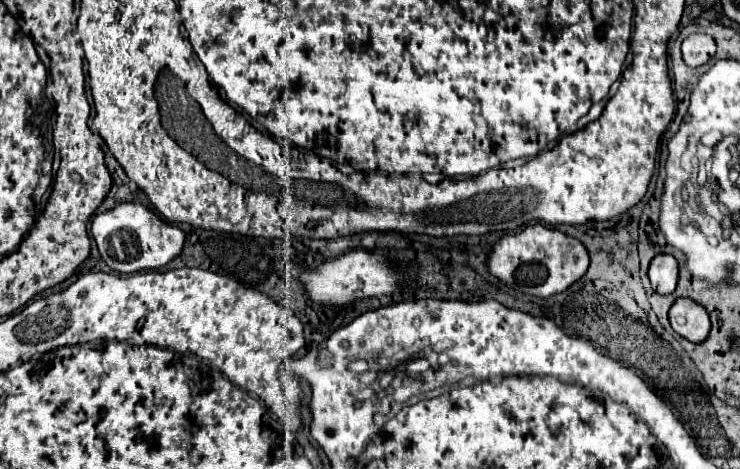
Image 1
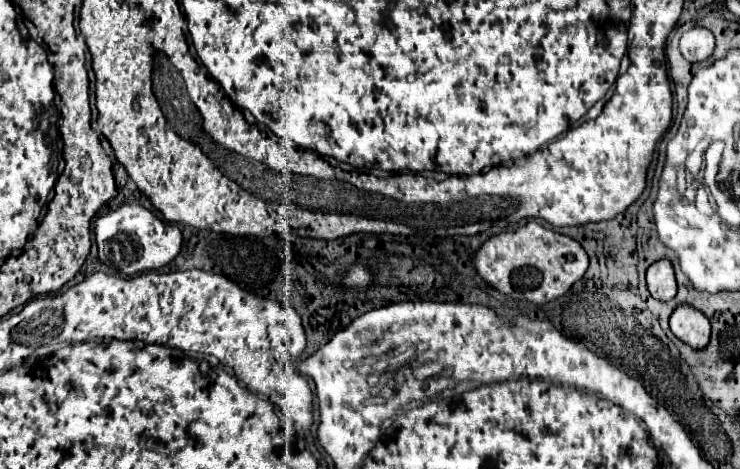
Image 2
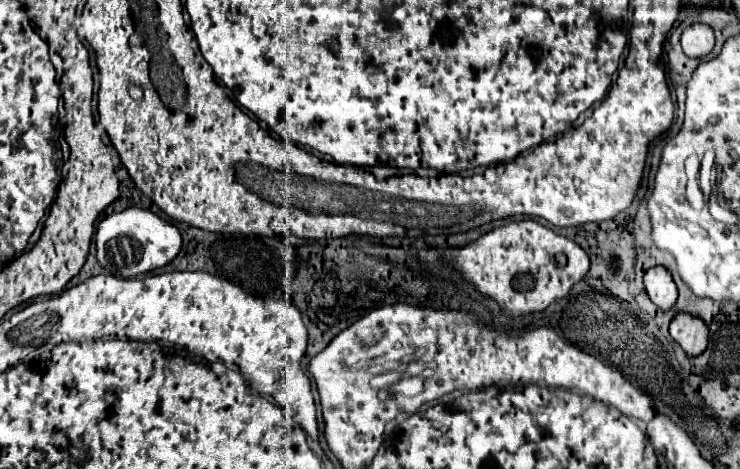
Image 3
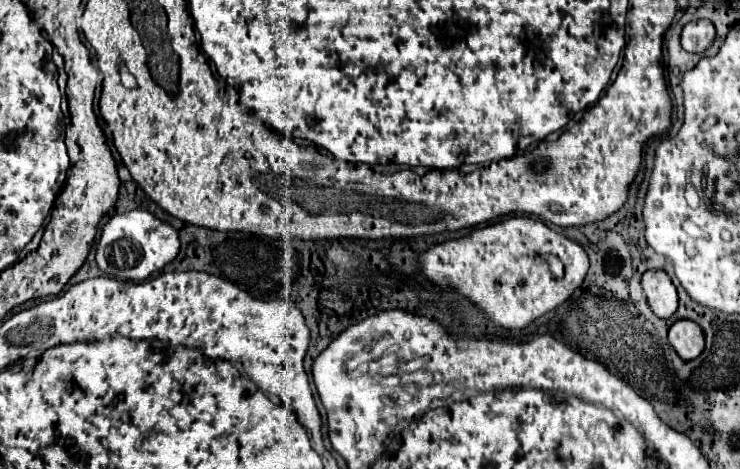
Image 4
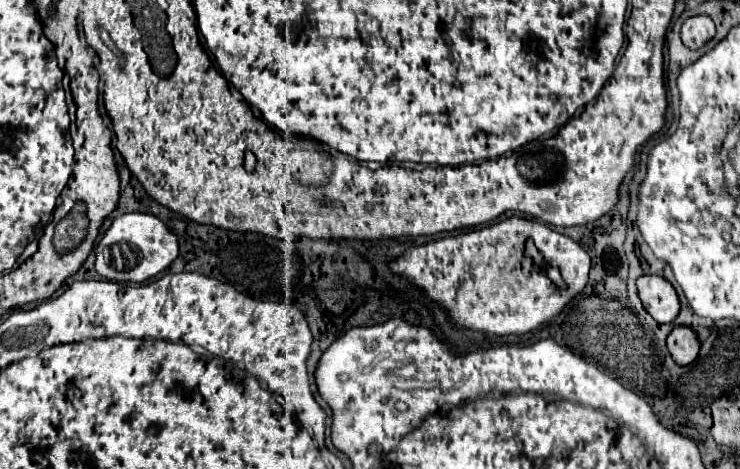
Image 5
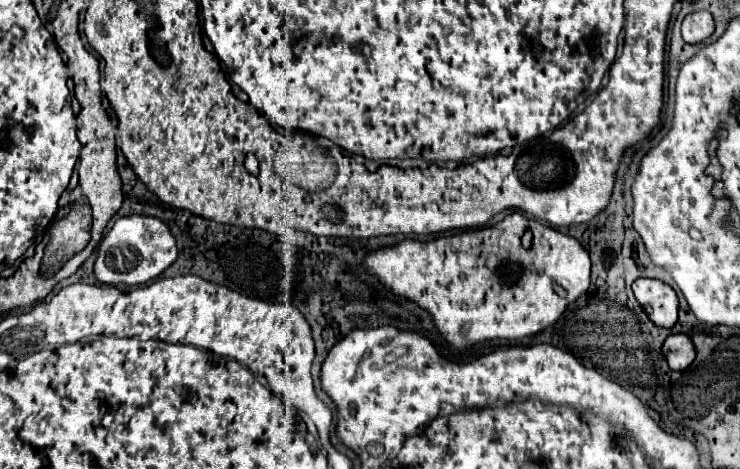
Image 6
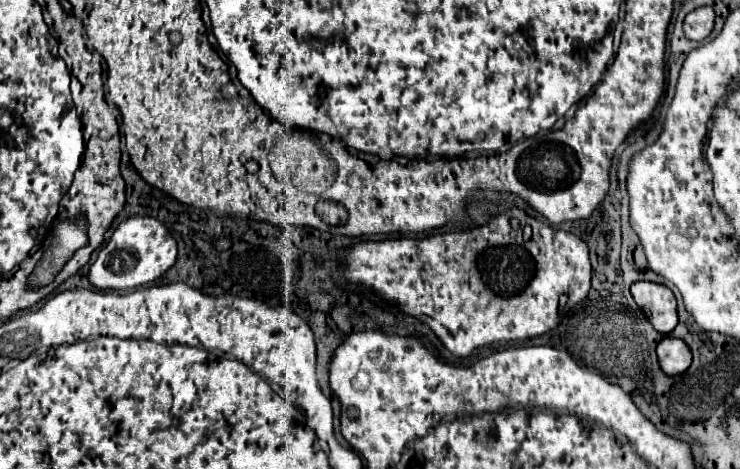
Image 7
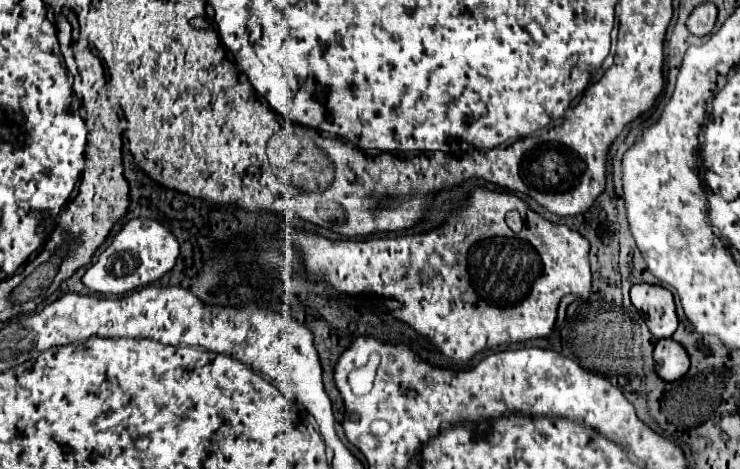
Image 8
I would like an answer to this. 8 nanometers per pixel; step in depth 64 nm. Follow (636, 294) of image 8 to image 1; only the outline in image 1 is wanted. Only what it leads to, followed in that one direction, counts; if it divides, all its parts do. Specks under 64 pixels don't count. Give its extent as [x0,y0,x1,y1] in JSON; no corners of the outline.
[648,254,678,294]

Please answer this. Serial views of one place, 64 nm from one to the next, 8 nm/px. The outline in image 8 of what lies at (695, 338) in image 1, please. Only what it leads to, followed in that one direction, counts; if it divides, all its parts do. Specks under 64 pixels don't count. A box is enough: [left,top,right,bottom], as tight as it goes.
[654,338,690,382]

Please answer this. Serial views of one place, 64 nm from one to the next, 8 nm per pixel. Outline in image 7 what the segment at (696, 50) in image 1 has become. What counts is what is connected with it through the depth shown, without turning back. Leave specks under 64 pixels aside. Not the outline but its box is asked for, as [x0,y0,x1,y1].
[684,6,714,40]

